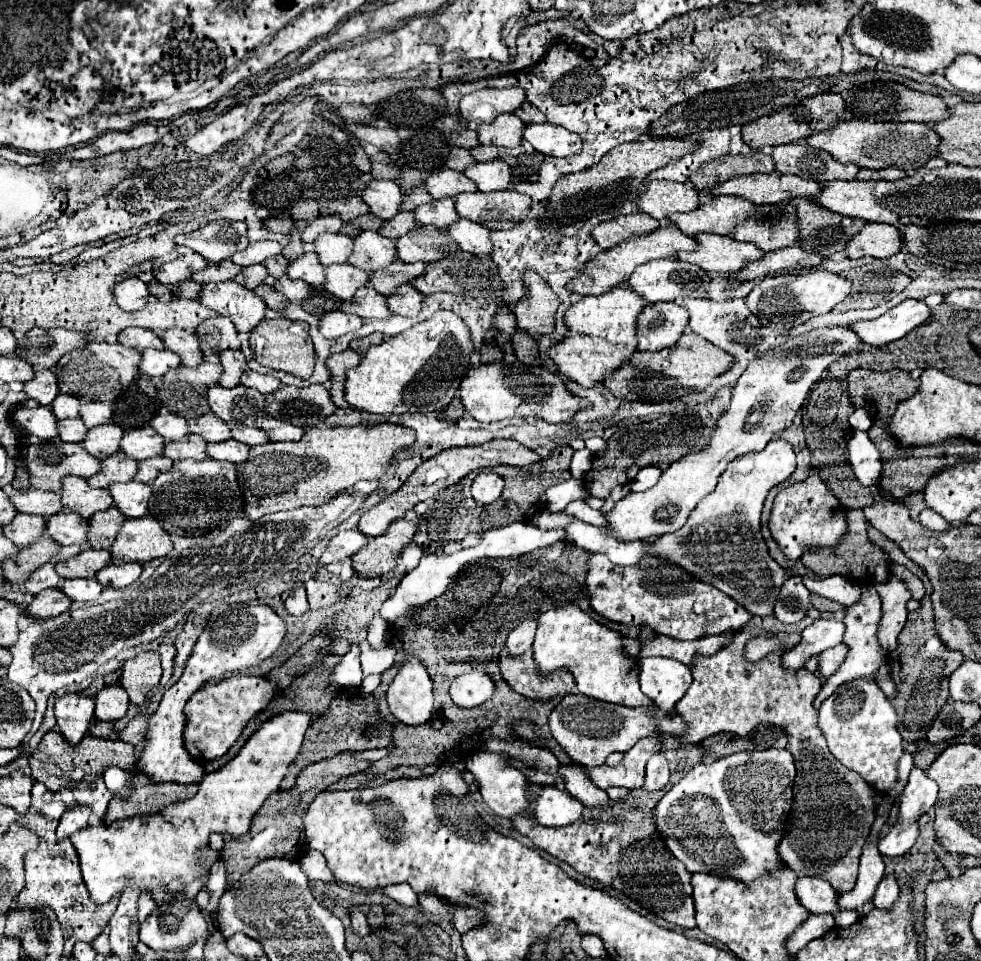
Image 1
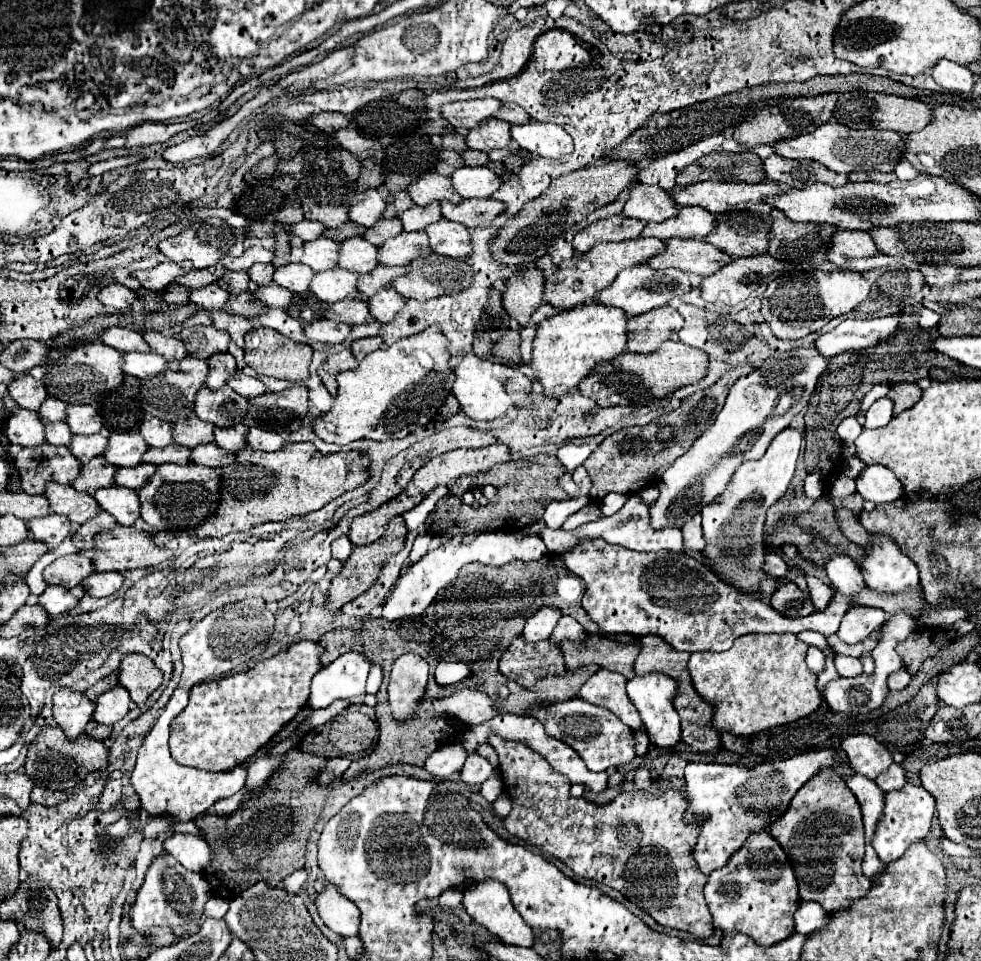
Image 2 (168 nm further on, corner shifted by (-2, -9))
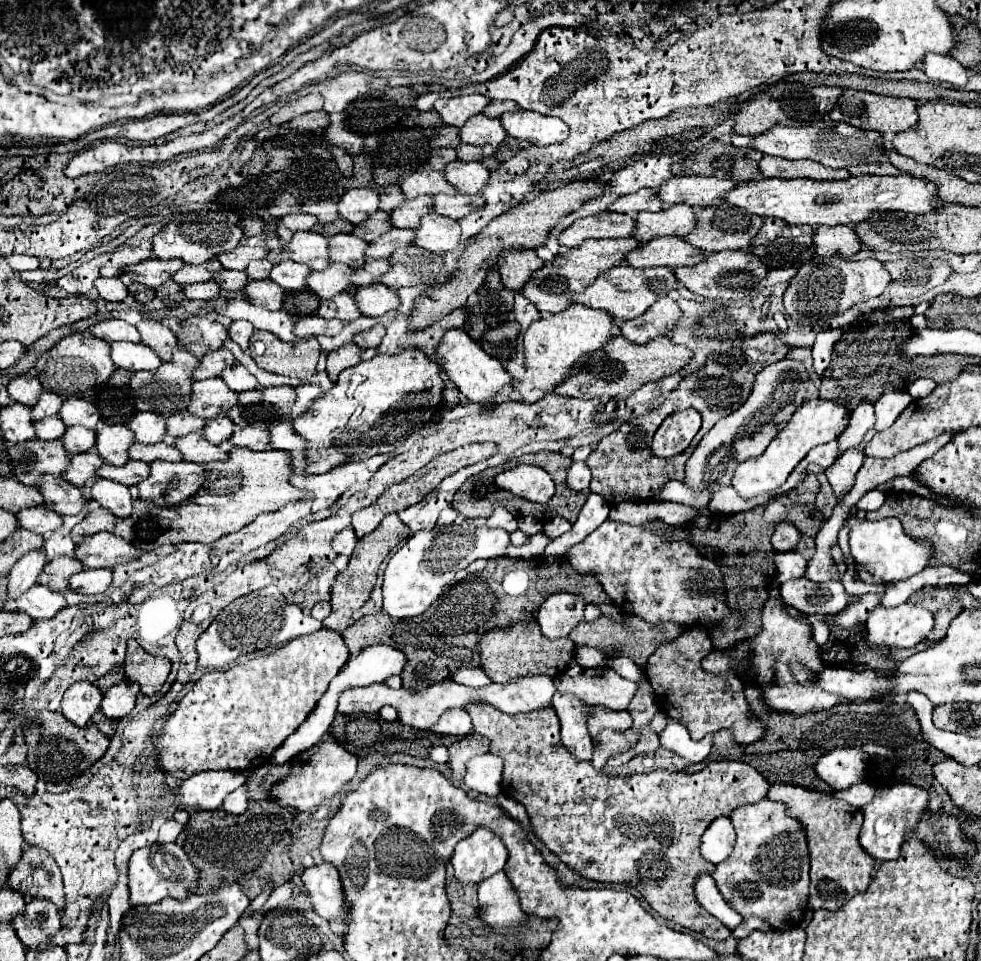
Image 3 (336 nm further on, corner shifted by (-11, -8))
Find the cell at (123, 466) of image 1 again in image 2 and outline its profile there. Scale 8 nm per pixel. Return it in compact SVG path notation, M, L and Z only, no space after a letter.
M98 457L98 459L92 459L90 463L82 463L78 479L74 479L74 483L70 483L70 485L74 489L78 489L78 491L92 493L98 487L110 487L110 485L114 485L116 471L118 471L118 467L108 465L104 461L104 457Z

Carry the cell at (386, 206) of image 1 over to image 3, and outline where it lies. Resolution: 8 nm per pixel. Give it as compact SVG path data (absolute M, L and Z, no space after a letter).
M373 188L347 190L339 200L339 214L351 224L365 222L379 210L379 192Z

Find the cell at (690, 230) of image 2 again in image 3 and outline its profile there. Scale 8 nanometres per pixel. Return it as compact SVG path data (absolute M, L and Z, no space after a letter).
M673 204L659 214L643 212L643 214L637 214L635 220L637 220L637 228L633 238L639 238L641 242L649 242L659 236L685 238L697 228L695 212L687 204Z

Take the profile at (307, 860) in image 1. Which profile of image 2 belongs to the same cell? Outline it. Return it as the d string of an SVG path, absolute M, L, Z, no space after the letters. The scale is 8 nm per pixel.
M298 869L294 871L292 875L288 875L284 881L282 881L282 889L284 891L290 891L290 893L302 893L304 889L304 883L306 883L308 875L306 875L306 869Z

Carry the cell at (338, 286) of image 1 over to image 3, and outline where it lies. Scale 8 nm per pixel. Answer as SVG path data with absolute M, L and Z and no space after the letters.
M331 262L331 266L327 266L327 270L313 272L307 278L307 284L319 298L333 298L333 296L347 292L351 288L353 272L355 270L345 264Z

